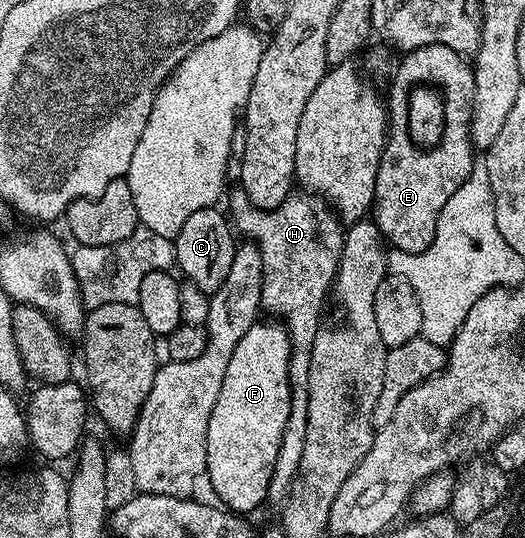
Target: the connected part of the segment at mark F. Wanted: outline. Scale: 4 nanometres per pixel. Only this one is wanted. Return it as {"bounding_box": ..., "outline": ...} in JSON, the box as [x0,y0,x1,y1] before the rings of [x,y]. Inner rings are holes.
{"bounding_box":[206,320,292,512],"outline":[[[276,320],[257,321],[255,326],[238,340],[234,356],[230,356],[230,365],[226,367],[226,376],[222,379],[222,392],[214,400],[214,412],[210,412],[210,424],[206,432],[206,482],[221,498],[227,509],[233,512],[248,512],[265,505],[270,476],[274,472],[274,460],[278,460],[278,448],[282,444],[282,432],[286,420],[290,420],[290,360],[292,359],[292,341],[288,339],[288,329]]]}

